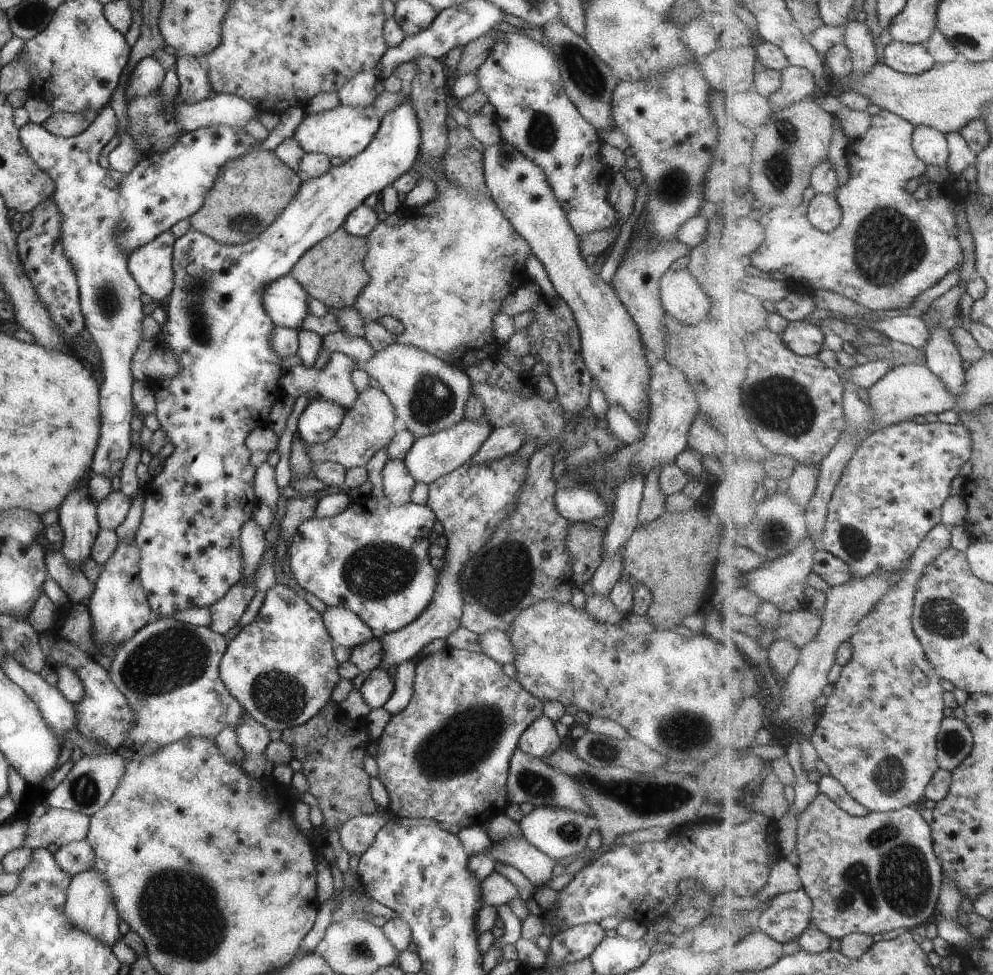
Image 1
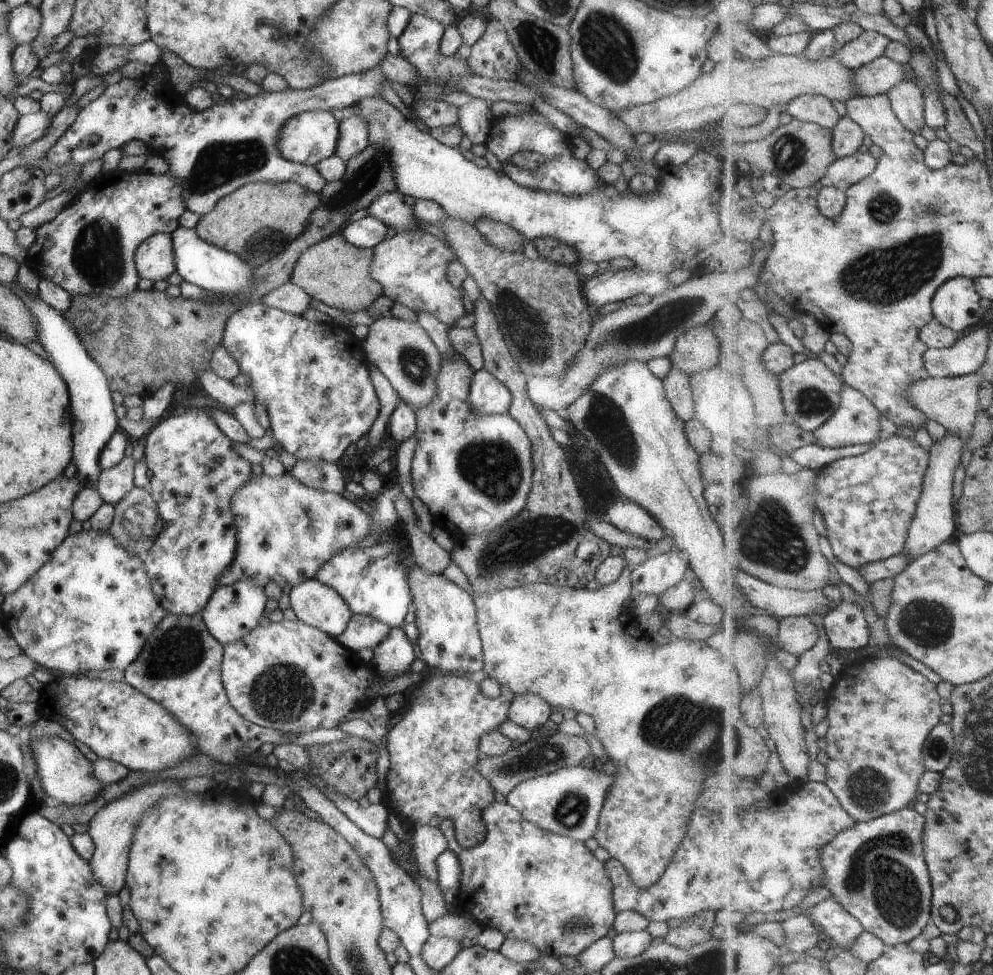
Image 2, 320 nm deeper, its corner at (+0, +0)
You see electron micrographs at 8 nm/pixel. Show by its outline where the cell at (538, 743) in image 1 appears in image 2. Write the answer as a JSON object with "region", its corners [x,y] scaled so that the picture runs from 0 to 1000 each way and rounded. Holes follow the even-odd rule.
{"region":[[[534,711],[519,712],[511,728],[511,737],[535,752],[541,745],[546,745],[554,732],[555,724],[547,716]]]}

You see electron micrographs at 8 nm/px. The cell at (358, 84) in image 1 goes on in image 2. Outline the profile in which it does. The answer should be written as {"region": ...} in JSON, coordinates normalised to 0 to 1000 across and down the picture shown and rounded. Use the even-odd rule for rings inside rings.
{"region":[[[345,117],[345,121],[340,125],[340,135],[335,158],[339,158],[343,164],[351,164],[353,160],[362,158],[368,150],[371,150],[370,125],[364,119]]]}

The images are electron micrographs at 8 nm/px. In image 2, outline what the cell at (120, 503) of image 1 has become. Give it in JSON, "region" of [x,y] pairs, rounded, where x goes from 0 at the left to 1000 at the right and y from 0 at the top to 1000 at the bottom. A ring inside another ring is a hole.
{"region":[[[125,468],[125,470],[118,474],[116,478],[108,482],[102,481],[100,490],[96,492],[98,496],[95,498],[100,511],[104,516],[116,518],[120,513],[130,507],[130,503],[135,501],[134,484],[136,473],[132,468]]]}

